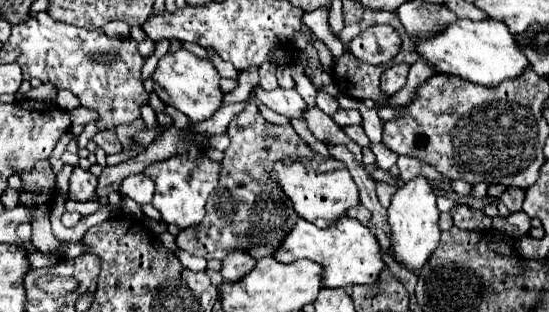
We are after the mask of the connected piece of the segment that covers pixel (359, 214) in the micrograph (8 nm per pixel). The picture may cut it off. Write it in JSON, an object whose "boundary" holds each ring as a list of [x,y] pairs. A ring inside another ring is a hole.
{"boundary":[[[357,205],[357,207],[351,207],[351,209],[347,211],[347,217],[353,217],[353,219],[361,221],[363,225],[367,225],[369,219],[371,219],[371,213],[369,213],[363,205]]]}

